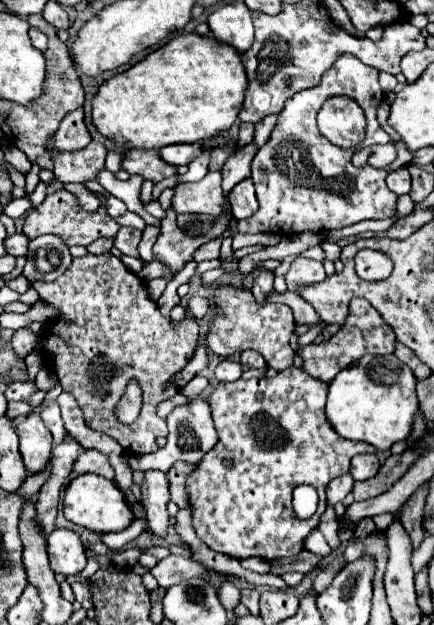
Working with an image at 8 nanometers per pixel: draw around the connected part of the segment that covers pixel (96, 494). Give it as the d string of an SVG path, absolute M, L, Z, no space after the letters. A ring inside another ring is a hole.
M81 474L73 478L65 488L63 498L63 512L65 518L73 524L79 524L91 532L107 534L107 532L121 532L133 522L133 514L127 506L125 496L115 486L115 482L101 478L99 474Z

